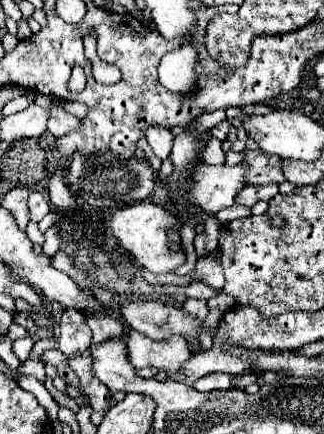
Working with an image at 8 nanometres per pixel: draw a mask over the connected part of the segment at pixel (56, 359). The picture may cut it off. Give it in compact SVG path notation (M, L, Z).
M52 349L52 351L46 351L46 353L42 355L42 363L44 363L44 365L54 365L54 367L58 367L58 365L68 363L68 357L66 357L64 353L60 353L58 349Z

